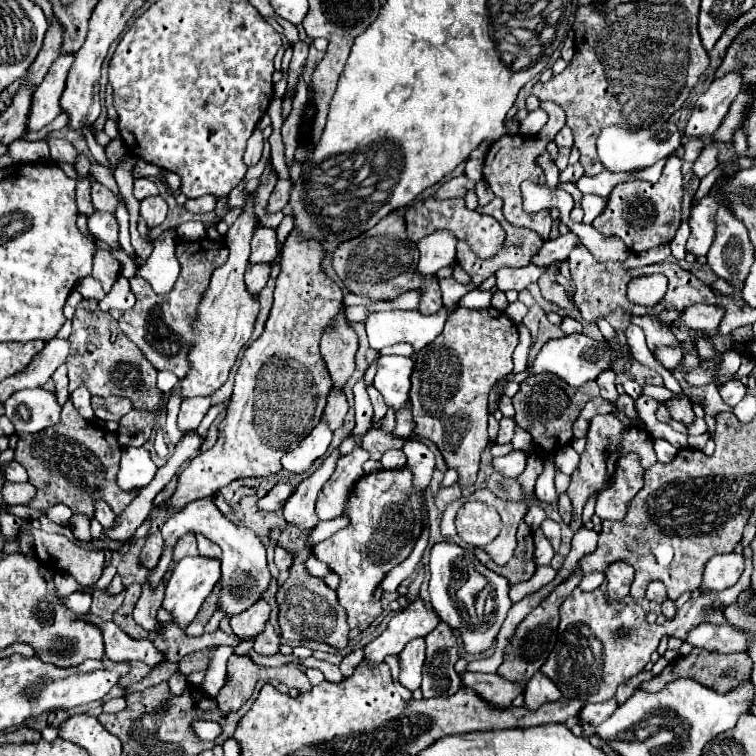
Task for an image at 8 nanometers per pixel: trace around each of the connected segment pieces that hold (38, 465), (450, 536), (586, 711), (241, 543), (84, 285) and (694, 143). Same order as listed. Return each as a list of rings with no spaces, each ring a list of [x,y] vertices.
[[[70,399],[64,403],[58,425],[34,435],[20,433],[18,437],[16,461],[22,461],[30,483],[36,487],[36,497],[28,503],[32,509],[50,509],[58,503],[64,503],[74,515],[84,513],[94,517],[94,501],[102,499],[116,515],[120,515],[140,493],[140,489],[134,489],[134,493],[118,489],[116,475],[120,463],[120,445],[116,435],[90,421],[84,421]]]
[[[462,497],[462,499],[458,499],[458,501],[452,501],[452,503],[446,507],[444,517],[442,517],[442,537],[444,537],[446,541],[458,543],[458,545],[460,545],[462,541],[458,539],[458,533],[456,533],[456,527],[454,527],[454,517],[456,517],[458,507],[460,507],[464,501],[466,501],[466,497]]]
[[[610,699],[606,703],[586,703],[584,709],[580,711],[580,719],[586,721],[586,723],[592,723],[592,725],[600,725],[602,721],[606,721],[606,717],[610,717],[614,711],[616,711],[616,699]]]
[[[214,495],[198,499],[198,501],[192,501],[190,505],[186,505],[184,509],[180,509],[172,517],[168,517],[168,521],[162,525],[160,531],[162,531],[162,537],[166,539],[166,549],[164,549],[158,565],[148,575],[148,580],[152,583],[152,587],[156,587],[168,571],[168,567],[172,563],[172,547],[176,545],[176,541],[182,535],[186,535],[186,533],[202,533],[204,537],[208,537],[210,541],[214,541],[216,545],[222,547],[220,609],[224,613],[228,613],[228,615],[242,613],[244,609],[254,605],[254,601],[260,599],[262,591],[266,591],[266,587],[270,583],[270,571],[268,571],[268,565],[266,565],[266,549],[264,549],[264,545],[260,543],[260,539],[250,529],[234,525],[218,509],[218,505],[214,503]]]
[[[92,276],[80,279],[80,281],[76,283],[74,290],[80,291],[86,299],[98,299],[98,301],[104,299],[104,295],[106,295],[100,282],[96,281]]]
[[[691,139],[683,145],[683,160],[687,162],[695,162],[704,148],[705,143],[700,139]]]

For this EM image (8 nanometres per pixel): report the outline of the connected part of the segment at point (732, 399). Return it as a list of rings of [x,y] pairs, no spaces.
[[[732,379],[732,381],[728,381],[728,383],[720,389],[720,395],[722,395],[722,399],[724,399],[726,405],[734,407],[734,405],[738,405],[738,401],[742,401],[742,397],[746,395],[746,385],[742,385],[740,379]]]

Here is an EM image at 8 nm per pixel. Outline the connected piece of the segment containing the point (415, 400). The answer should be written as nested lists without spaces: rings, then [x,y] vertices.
[[[458,307],[446,321],[444,331],[416,357],[412,373],[412,415],[416,433],[438,445],[446,465],[458,471],[458,483],[472,485],[480,453],[488,439],[488,395],[494,383],[512,373],[512,353],[518,345],[518,329],[504,311]]]

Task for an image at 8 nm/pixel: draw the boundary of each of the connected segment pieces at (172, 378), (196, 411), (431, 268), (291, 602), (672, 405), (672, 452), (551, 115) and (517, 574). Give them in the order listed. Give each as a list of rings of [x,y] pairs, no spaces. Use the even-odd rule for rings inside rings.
[[[159,371],[157,375],[158,388],[162,392],[167,392],[177,385],[179,379],[171,372]]]
[[[190,397],[186,401],[182,401],[180,405],[180,415],[178,415],[178,427],[182,433],[192,431],[200,425],[200,421],[204,419],[204,415],[208,413],[212,405],[210,397]]]
[[[446,229],[424,237],[418,243],[418,249],[420,261],[416,271],[420,275],[436,275],[438,269],[456,263],[456,237]]]
[[[286,523],[284,529],[274,527],[270,531],[270,541],[278,543],[284,549],[290,549],[294,553],[294,567],[290,567],[290,577],[280,585],[276,593],[276,605],[278,605],[278,623],[280,623],[280,637],[284,641],[324,641],[330,643],[336,649],[344,649],[348,645],[348,633],[350,625],[346,621],[346,609],[338,603],[338,595],[334,589],[330,589],[322,577],[314,577],[306,569],[306,559],[312,555],[312,549],[308,545],[312,529],[294,529],[294,525]]]
[[[680,393],[680,395],[674,395],[674,397],[672,397],[672,399],[668,399],[664,405],[668,407],[670,415],[672,415],[676,421],[684,423],[684,425],[688,425],[688,423],[694,419],[692,405],[690,405],[688,397],[686,397],[686,395],[682,395],[682,393]]]
[[[654,439],[653,447],[656,453],[657,461],[661,463],[669,463],[678,454],[678,449],[665,439]]]
[[[542,103],[540,107],[548,113],[548,123],[538,133],[538,137],[532,137],[532,139],[524,139],[520,135],[504,135],[504,137],[500,137],[488,149],[482,175],[484,175],[484,181],[488,181],[488,185],[492,187],[494,195],[504,201],[504,217],[506,217],[506,221],[517,227],[528,227],[528,229],[540,233],[542,239],[546,241],[548,235],[550,235],[552,219],[550,219],[548,211],[540,211],[540,213],[534,213],[534,215],[524,213],[524,209],[522,209],[522,197],[520,197],[520,183],[526,181],[526,179],[530,179],[532,183],[546,183],[542,169],[536,165],[536,157],[546,151],[546,143],[550,139],[554,139],[554,135],[564,127],[566,117],[564,117],[560,105]]]
[[[524,521],[518,525],[518,547],[516,547],[516,553],[506,565],[502,565],[502,567],[496,565],[490,559],[490,555],[486,555],[486,551],[482,551],[482,549],[476,549],[474,553],[476,553],[476,557],[480,559],[482,565],[486,565],[490,571],[506,577],[510,585],[528,581],[534,575],[534,569],[536,569],[532,531],[530,531],[530,527]]]

